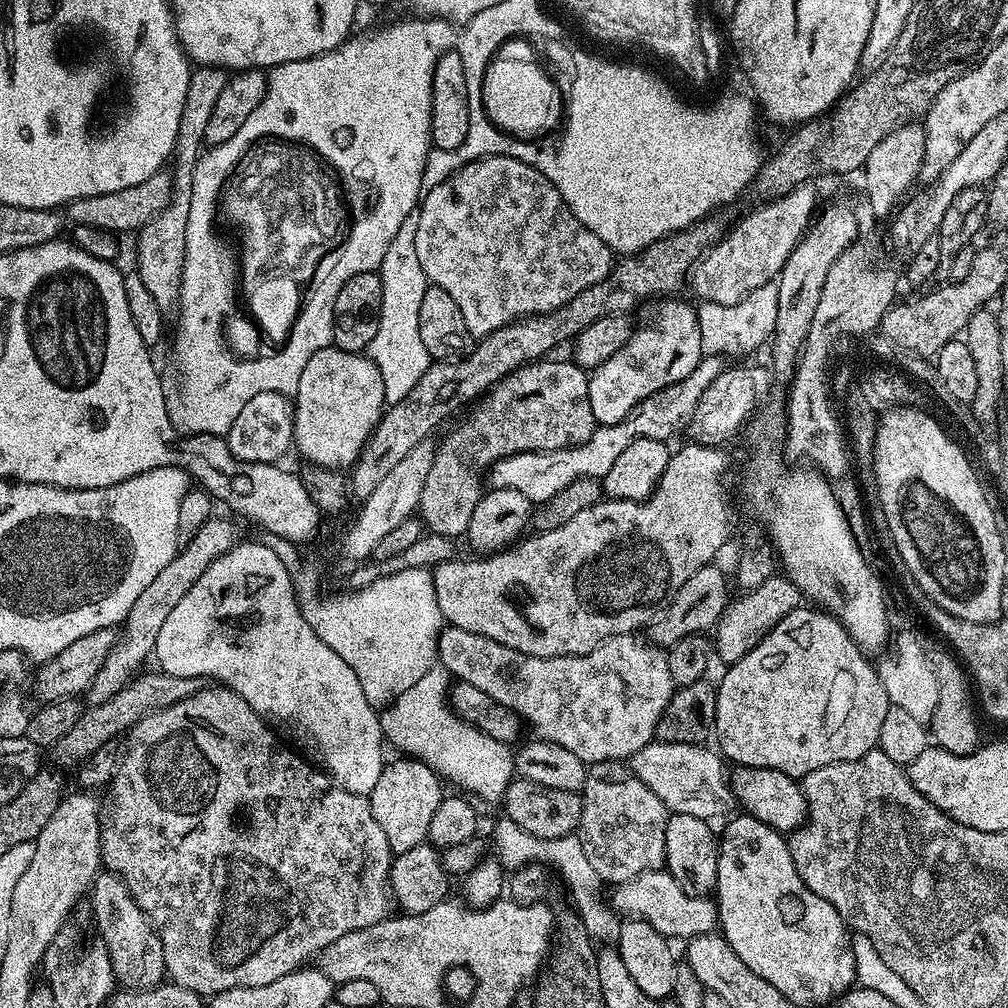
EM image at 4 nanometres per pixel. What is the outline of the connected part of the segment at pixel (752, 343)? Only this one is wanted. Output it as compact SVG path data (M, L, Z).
M774 282L759 287L736 305L703 301L697 307L697 316L704 356L742 356L758 349L763 343L765 345L776 331L778 288L779 285Z

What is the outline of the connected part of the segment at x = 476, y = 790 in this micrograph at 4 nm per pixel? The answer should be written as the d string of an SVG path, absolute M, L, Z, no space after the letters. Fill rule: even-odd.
M441 664L433 665L409 690L400 694L394 703L379 713L380 729L383 730L385 741L413 759L421 759L445 780L456 784L461 791L480 797L484 800L501 801L509 782L514 778L515 759L511 747L498 742L474 725L466 723L452 711L447 702L452 685L452 677Z

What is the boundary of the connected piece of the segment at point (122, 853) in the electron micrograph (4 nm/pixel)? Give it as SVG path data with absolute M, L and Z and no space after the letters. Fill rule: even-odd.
M206 686L206 687L204 687L204 688L203 688L203 690L202 690L202 691L200 691L200 692L199 692L199 693L198 693L198 694L194 694L194 695L193 695L193 696L191 696L191 697L190 697L190 698L186 698L186 699L185 699L185 700L183 700L183 701L182 701L182 702L174 702L174 706L166 706L166 707L165 707L165 708L160 708L160 709L159 709L159 710L158 710L158 711L157 711L157 712L151 712L151 714L150 714L150 715L149 715L149 716L144 716L144 717L143 717L143 718L141 718L141 720L140 720L140 721L139 721L139 722L137 722L137 723L136 723L136 724L135 724L135 725L134 725L134 726L133 726L133 728L132 728L132 729L131 729L131 730L130 730L130 731L129 731L129 732L128 732L128 733L127 733L127 736L126 736L126 741L127 741L127 740L128 740L128 749L127 749L127 748L126 748L126 747L125 747L125 748L124 748L124 749L123 749L123 752L122 752L122 755L121 755L121 757L120 757L120 768L119 768L119 769L118 769L118 770L117 770L117 772L116 772L116 777L115 777L115 778L114 778L114 779L112 779L112 783L111 783L111 785L110 785L110 793L111 793L111 792L112 792L112 805L110 805L110 806L109 806L109 808L108 808L108 805L107 805L107 808L106 808L106 823L105 823L105 824L104 824L104 825L103 825L103 827L101 827L101 854L102 854L102 856L103 856L103 861L102 861L102 864L103 864L103 867L104 867L104 868L105 868L105 869L107 869L107 871L108 871L108 872L109 872L109 873L112 873L112 874L115 874L115 875L117 875L117 876L119 876L119 877L120 877L120 879L122 879L122 880L124 880L124 881L125 881L125 882L126 882L126 886L127 886L127 887L128 887L128 889L129 889L129 890L130 890L130 894L131 894L131 895L132 895L132 896L133 896L133 898L135 898L135 900L136 900L136 901L137 901L137 902L138 902L138 906L139 906L139 907L140 907L140 908L141 908L141 910L143 910L143 911L144 911L144 912L145 912L145 914L147 914L147 916L148 916L148 921L150 921L150 923L151 923L151 924L152 924L152 925L153 925L153 926L155 926L155 928L156 928L156 933L157 933L157 934L158 934L158 938L159 938L159 939L160 939L160 941L161 941L161 942L162 942L162 954L163 954L163 955L164 955L164 971L165 971L165 973L166 973L166 976L167 976L167 979L168 979L168 980L169 980L169 981L171 981L171 983L174 983L174 984L177 984L177 985L178 985L178 986L182 986L182 987L183 987L183 988L185 988L185 989L186 989L186 990L194 990L194 991L195 991L195 992L197 992L197 994L198 994L198 995L199 995L199 996L202 996L202 997L205 997L205 998L211 998L211 997L213 997L213 996L215 996L215 995L216 995L216 993L218 993L218 992L221 992L221 991L222 991L222 990L230 990L230 989L231 989L231 988L249 988L249 987L250 987L250 986L265 986L265 985L266 985L266 983L270 983L270 982L275 982L275 981L277 981L277 980L278 980L278 978L282 978L282 976L283 976L283 975L286 975L286 974L290 974L290 973L291 973L291 972L293 972L293 971L295 971L295 970L296 970L296 969L302 969L302 968L304 968L304 967L305 967L305 965L307 965L307 964L308 964L308 963L309 963L309 961L311 961L311 960L308 960L308 959L310 959L310 958L311 958L311 956L312 956L312 959L313 959L313 958L316 958L316 957L319 957L319 955L320 955L320 953L321 953L321 952L323 952L323 951L324 951L324 949L326 949L326 948L329 948L329 947L330 947L330 946L331 946L331 944L333 944L333 943L334 943L334 942L338 942L338 938L342 938L342 937L343 937L343 936L345 936L345 935L346 935L346 934L350 934L350 933L351 933L351 932L357 932L357 931L358 931L358 930L362 930L362 929L363 929L363 928L369 928L369 927L370 927L370 926L374 926L374 925L375 925L375 924L377 924L377 923L378 923L378 922L382 922L382 921L383 921L383 920L387 920L387 919L389 919L389 916L390 916L390 913L391 913L391 912L392 912L392 911L393 911L393 909L392 909L392 910L391 910L391 908L394 908L394 901L393 901L393 898L392 898L392 894L391 894L391 891L390 891L390 889L389 889L389 886L388 886L388 875L389 875L389 874L390 874L390 870L391 870L391 869L392 869L392 861L393 861L393 859L394 859L394 853L393 853L393 850L392 850L392 847L391 847L391 846L390 846L390 842L389 842L389 841L388 841L388 839L387 839L387 838L386 838L386 834L382 834L382 826L378 826L378 822L377 822L377 820L376 820L376 819L375 819L375 818L374 818L374 814L373 814L373 813L372 813L372 805L371 805L371 803L370 803L370 800L369 800L369 797L368 797L368 796L359 796L359 795L358 795L358 794L354 794L354 793L353 793L353 792L348 792L348 791L346 791L346 790L345 790L345 789L344 789L344 788L341 788L341 787L340 787L340 785L339 785L339 784L337 784L337 783L336 783L336 781L335 781L335 780L333 780L333 779L332 779L332 777L331 777L331 776L329 776L329 775L328 775L328 773L327 773L327 772L325 772L325 771L323 771L323 770L321 770L321 769L320 769L320 768L319 768L319 767L316 767L316 766L313 766L313 765L312 765L312 764L311 764L311 763L309 763L309 761L308 761L308 760L307 760L307 759L305 759L305 757L304 757L304 756L303 756L303 755L301 755L301 753L300 753L300 752L299 752L299 751L296 751L296 750L293 750L293 749L292 749L292 748L291 748L291 747L289 747L289 745L288 745L288 744L287 744L287 743L285 743L285 741L284 741L284 740L283 740L283 739L281 739L281 737L280 737L280 736L279 736L279 735L277 735L277 733L276 733L276 732L275 732L275 731L274 731L274 729L273 729L273 727L272 727L272 726L271 726L271 725L270 725L270 724L269 724L269 723L268 723L268 722L267 722L267 721L265 721L265 720L264 720L264 719L263 719L263 718L262 718L262 717L260 717L260 716L259 716L259 714L258 714L258 713L256 713L256 712L255 712L255 711L254 711L254 709L252 709L252 708L251 708L251 707L250 707L250 705L248 705L248 704L247 704L247 702L245 702L245 700L243 700L243 699L242 699L242 697L240 697L240 696L239 696L239 695L238 695L238 694L237 694L237 692L231 692L231 691L230 691L230 689L229 689L229 688L226 688L226 687L223 687L223 686Z

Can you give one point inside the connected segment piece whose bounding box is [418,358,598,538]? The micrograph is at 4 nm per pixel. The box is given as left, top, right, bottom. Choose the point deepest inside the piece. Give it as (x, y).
(544, 406)

